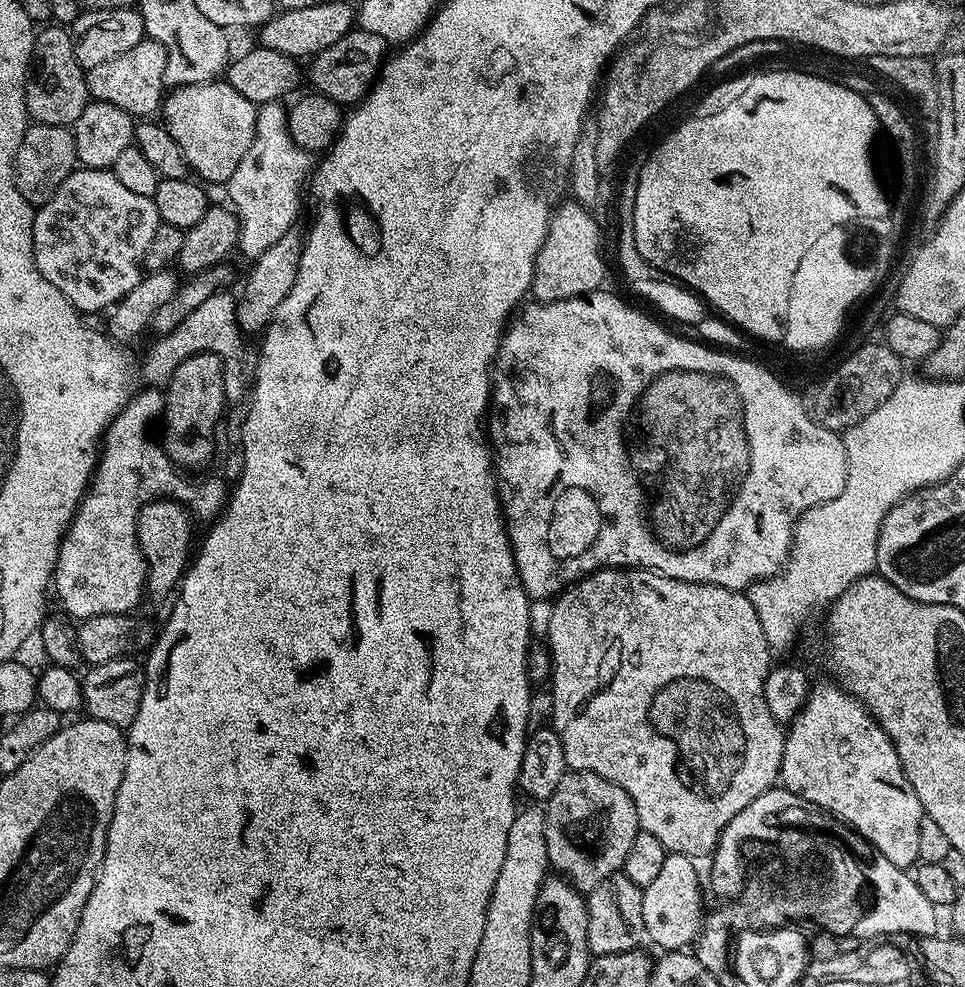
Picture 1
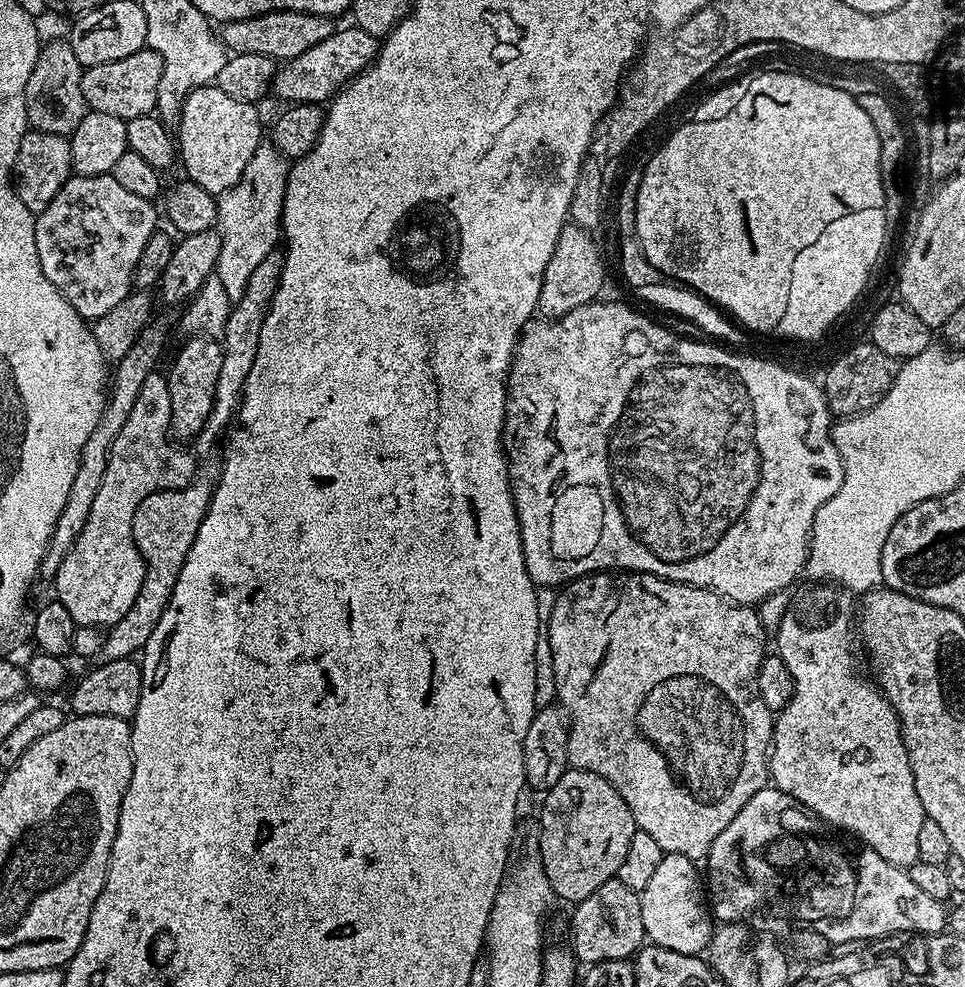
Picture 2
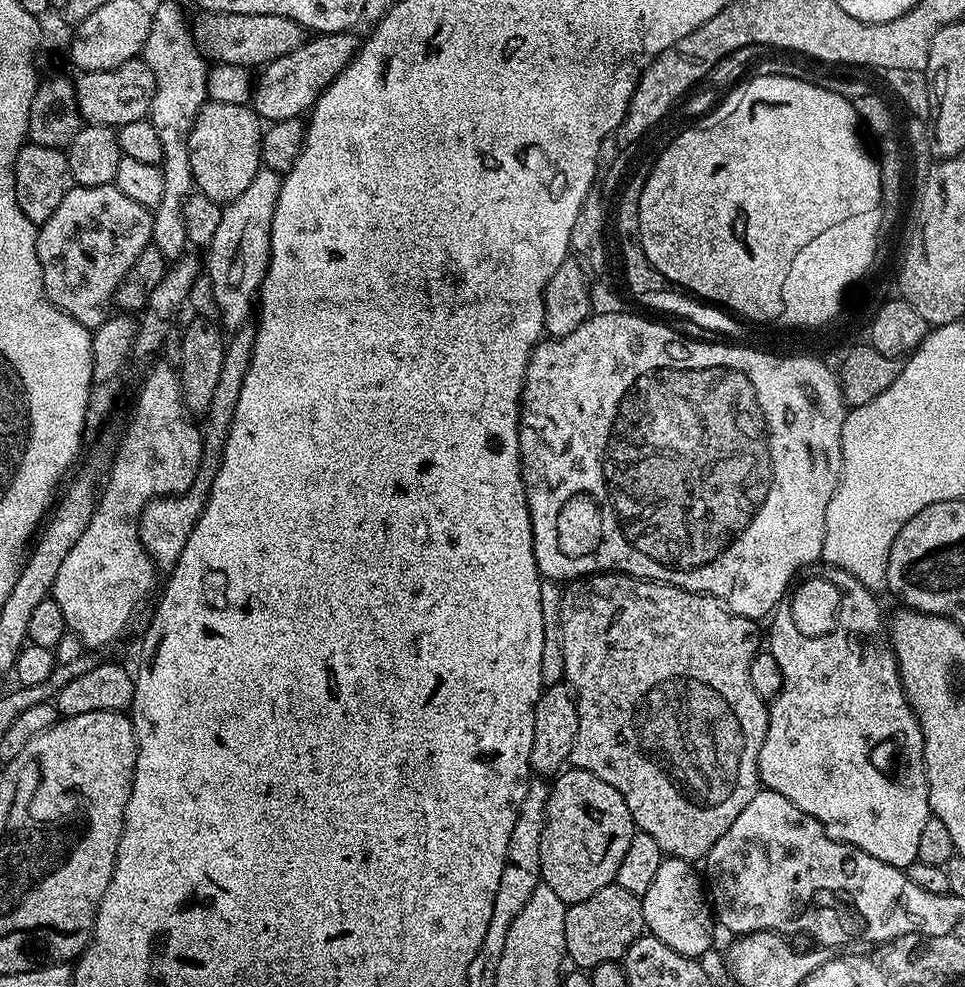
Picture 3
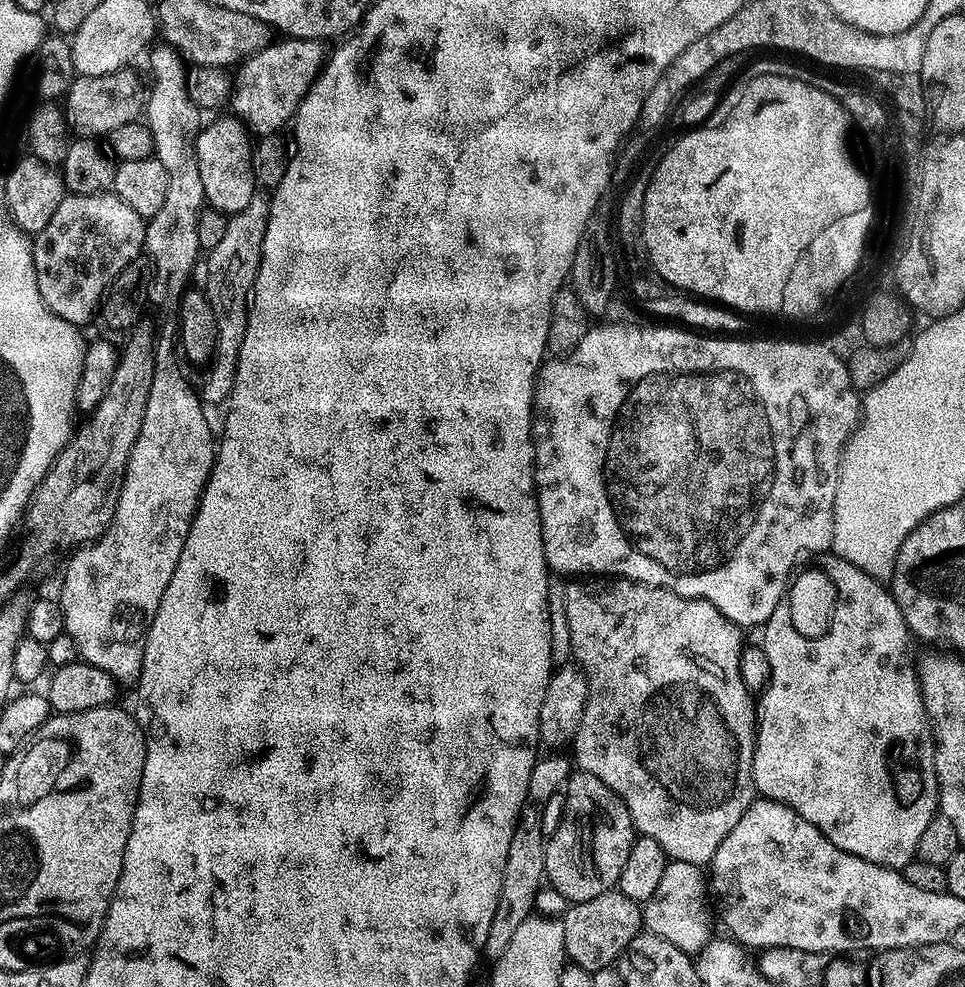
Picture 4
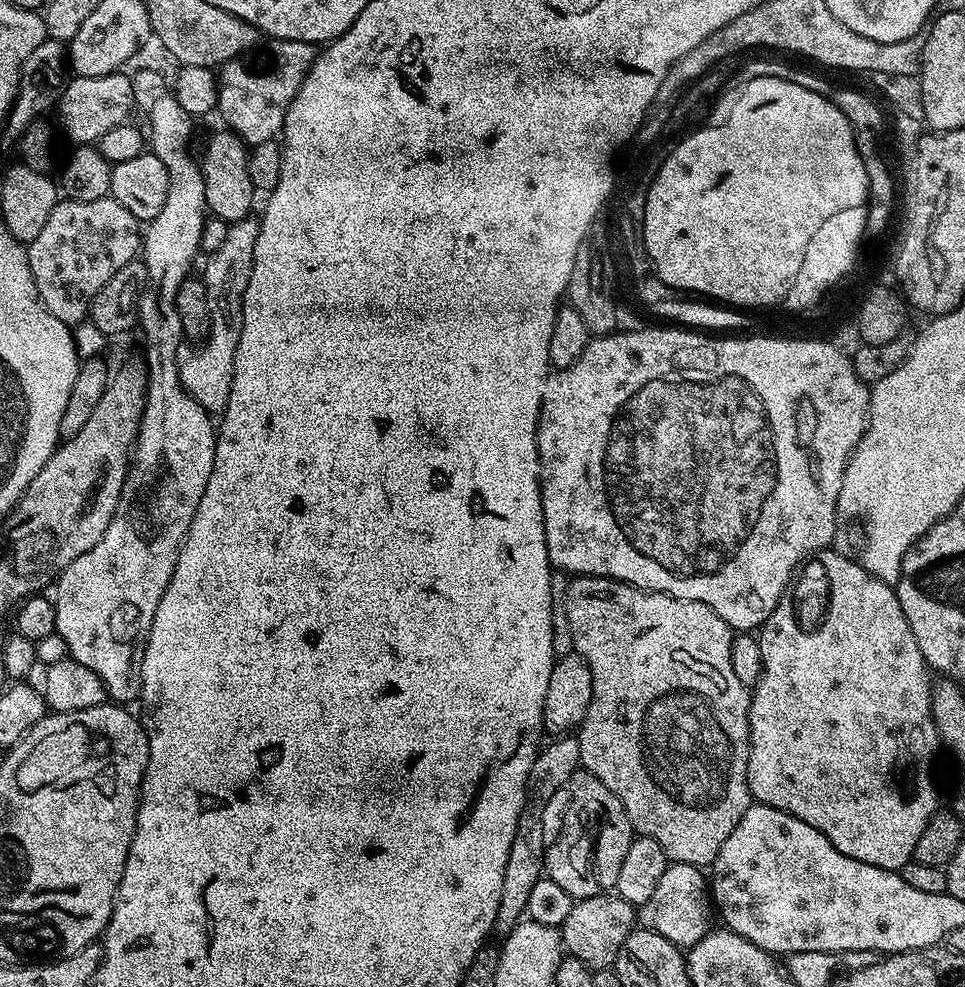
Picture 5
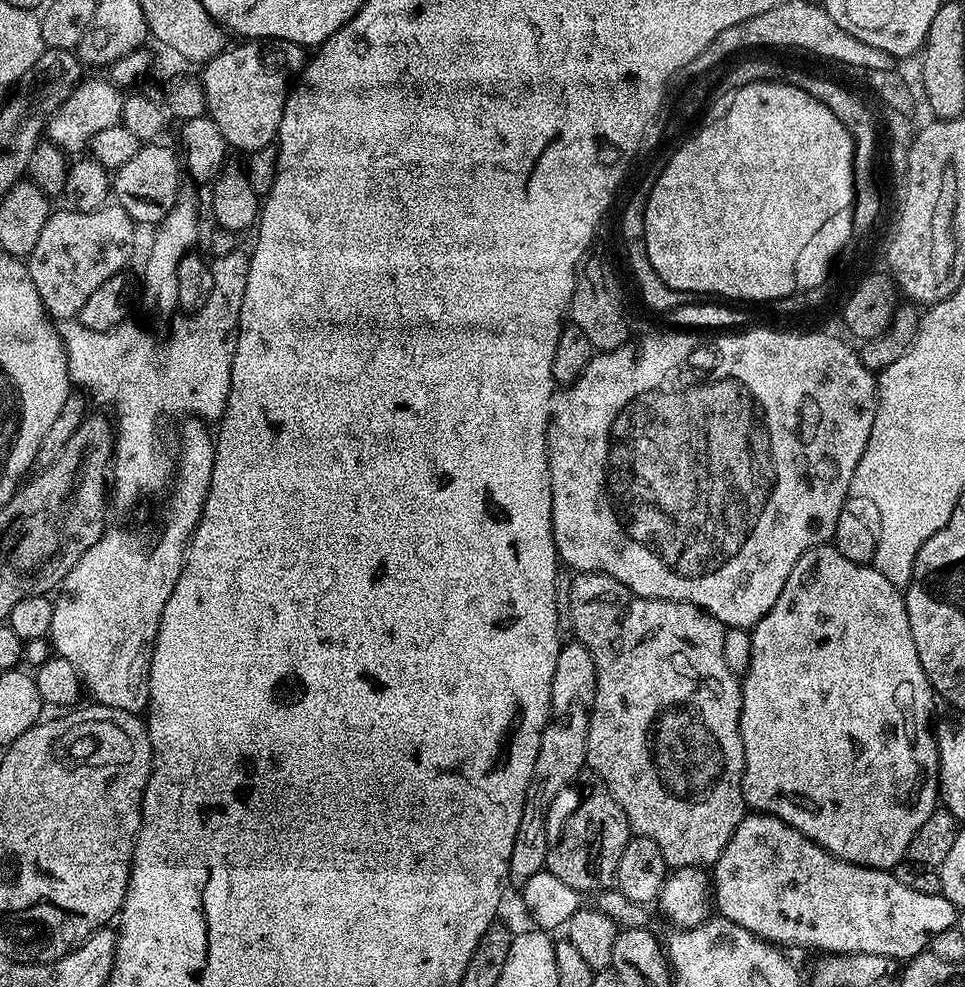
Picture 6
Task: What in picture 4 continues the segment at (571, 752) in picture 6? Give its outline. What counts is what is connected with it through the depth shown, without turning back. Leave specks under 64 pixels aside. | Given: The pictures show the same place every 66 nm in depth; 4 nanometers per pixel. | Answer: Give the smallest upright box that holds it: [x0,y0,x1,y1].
[483,754,570,962]

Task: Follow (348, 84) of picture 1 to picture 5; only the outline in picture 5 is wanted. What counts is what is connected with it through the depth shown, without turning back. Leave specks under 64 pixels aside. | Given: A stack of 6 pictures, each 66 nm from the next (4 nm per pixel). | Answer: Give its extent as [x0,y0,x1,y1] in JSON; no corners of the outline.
[218,40,318,146]

